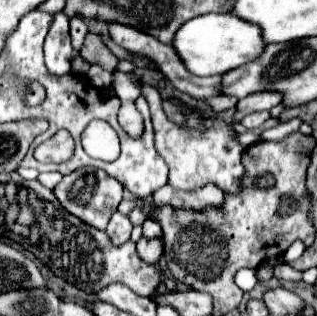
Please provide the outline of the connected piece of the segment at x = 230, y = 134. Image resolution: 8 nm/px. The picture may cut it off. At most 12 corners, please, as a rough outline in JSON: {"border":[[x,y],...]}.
{"border":[[156,88],[140,90],[170,186],[238,188],[244,148],[234,128],[208,118],[206,132],[166,118]]}

